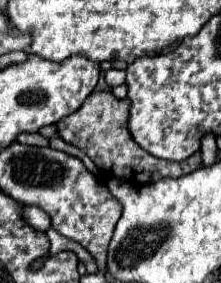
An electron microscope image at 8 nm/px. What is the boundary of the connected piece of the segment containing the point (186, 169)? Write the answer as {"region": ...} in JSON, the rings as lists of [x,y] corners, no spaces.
{"region":[[[93,92],[85,100],[83,108],[59,120],[55,128],[61,140],[83,150],[97,164],[99,170],[103,170],[109,176],[123,178],[131,184],[143,186],[143,184],[157,182],[161,178],[179,178],[193,172],[197,166],[201,166],[199,152],[195,152],[189,160],[183,160],[183,162],[167,162],[167,160],[153,158],[149,152],[139,148],[139,144],[131,140],[131,134],[127,130],[127,118],[129,118],[127,108],[129,108],[129,100],[117,100],[113,98],[111,92]]]}

